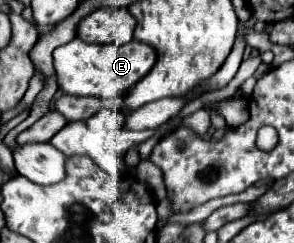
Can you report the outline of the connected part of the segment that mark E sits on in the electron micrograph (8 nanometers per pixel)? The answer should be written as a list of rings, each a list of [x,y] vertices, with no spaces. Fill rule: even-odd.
[[[80,37],[54,49],[54,67],[58,73],[58,87],[68,95],[98,97],[98,99],[120,99],[124,97],[142,77],[150,73],[156,63],[154,47],[138,43],[136,39],[126,45],[96,45],[84,43]]]

